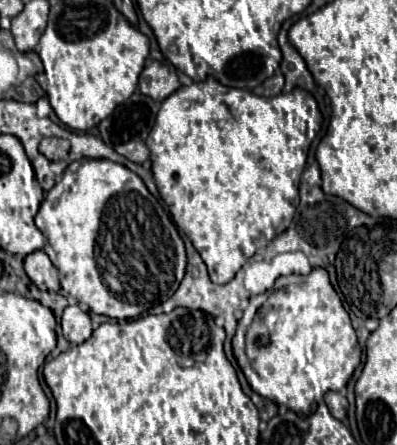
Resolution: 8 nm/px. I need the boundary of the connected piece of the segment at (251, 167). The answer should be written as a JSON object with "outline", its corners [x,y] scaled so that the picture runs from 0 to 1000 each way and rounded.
{"outline":[[[526,171],[516,184],[491,184],[481,193],[456,193],[441,211],[431,211],[426,220],[411,225],[406,247],[395,256],[390,283],[370,310],[370,328],[380,315],[380,346],[385,346],[385,396],[390,396],[390,413],[401,422],[406,445],[416,449],[416,458],[431,472],[431,485],[441,494],[441,503],[476,530],[476,539],[486,544],[491,562],[506,571],[511,589],[526,602],[526,625],[542,638],[572,638],[597,607],[637,575],[647,571],[657,557],[668,557],[688,535],[698,535],[708,521],[718,521],[738,494],[738,481],[748,472],[753,458],[753,396],[768,378],[768,360],[773,360],[773,342],[778,328],[788,319],[788,310],[798,306],[809,288],[809,252],[798,243],[793,220],[773,207],[773,202],[733,202],[723,211],[703,211],[693,220],[662,220],[647,216],[637,207],[622,202],[602,202],[602,198],[572,198],[557,184],[547,184],[537,171]]]}

